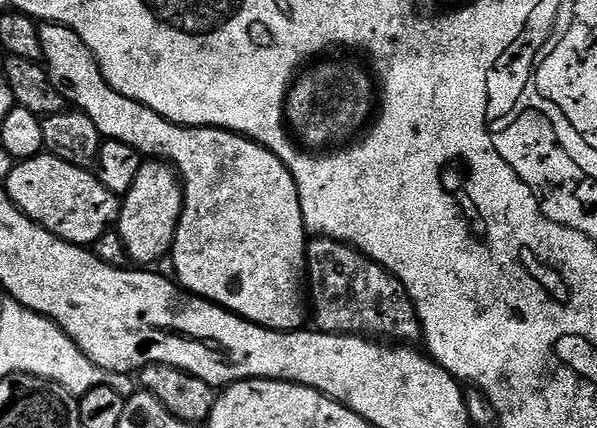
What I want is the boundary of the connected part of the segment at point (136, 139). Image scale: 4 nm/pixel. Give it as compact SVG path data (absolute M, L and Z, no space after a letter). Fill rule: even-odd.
M39 23L39 36L41 37L41 49L43 50L42 62L45 64L47 75L53 81L53 89L65 97L65 101L74 110L84 111L97 125L100 136L103 139L116 139L133 149L137 149L144 157L158 157L160 160L172 164L183 184L183 212L177 225L175 234L175 246L173 248L173 258L175 261L175 276L180 284L192 295L199 295L217 306L223 307L226 311L232 311L235 315L240 315L242 319L247 319L250 323L256 323L258 327L265 327L268 331L298 331L304 326L303 318L309 315L309 299L305 294L305 276L307 274L307 245L309 242L309 232L303 224L303 214L301 213L301 201L297 193L297 185L289 173L289 169L269 149L265 149L260 143L255 143L252 139L247 139L243 135L236 135L234 131L225 131L222 127L182 127L179 123L171 123L165 117L161 117L153 109L117 93L105 81L89 45L77 37L73 29L69 29L60 23Z

